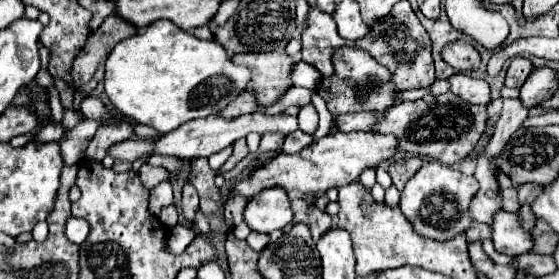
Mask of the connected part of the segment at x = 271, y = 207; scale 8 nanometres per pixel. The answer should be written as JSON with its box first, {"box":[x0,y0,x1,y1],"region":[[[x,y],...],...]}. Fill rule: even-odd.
{"box":[245,188,293,234],"region":[[[269,188],[253,196],[245,208],[245,222],[253,232],[271,234],[285,228],[293,218],[287,192],[281,188]]]}

